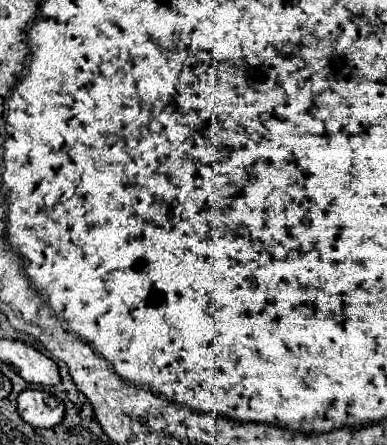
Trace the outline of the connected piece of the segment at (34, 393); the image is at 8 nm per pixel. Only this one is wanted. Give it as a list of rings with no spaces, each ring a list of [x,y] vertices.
[[[41,389],[21,391],[17,405],[23,421],[33,427],[55,427],[57,423],[61,423],[65,413],[63,401]]]

